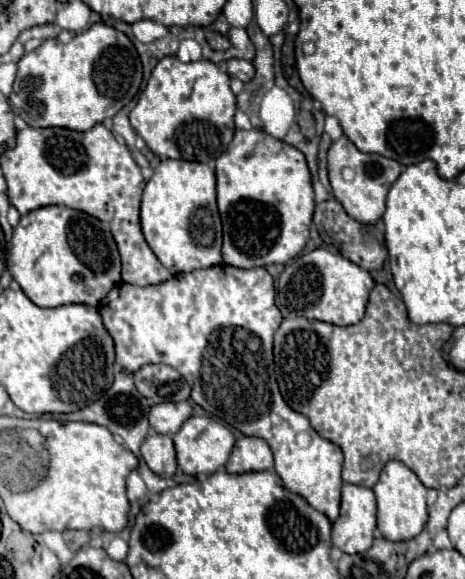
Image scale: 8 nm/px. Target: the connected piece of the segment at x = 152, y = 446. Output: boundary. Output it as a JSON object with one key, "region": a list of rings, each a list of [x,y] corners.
{"region":[[[153,435],[147,437],[141,445],[141,455],[149,469],[157,473],[159,477],[173,477],[177,471],[177,461],[175,461],[175,447],[173,439],[169,435]]]}

